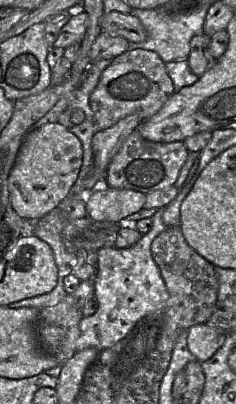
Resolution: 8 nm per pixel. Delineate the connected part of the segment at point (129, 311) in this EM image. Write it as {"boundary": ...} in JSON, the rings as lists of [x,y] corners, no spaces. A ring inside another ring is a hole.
{"boundary":[[[152,222],[151,229],[132,247],[99,249],[97,271],[93,278],[98,309],[93,315],[81,319],[76,352],[87,348],[99,351],[111,348],[127,335],[137,321],[166,304],[168,290],[151,254],[151,243],[156,236],[156,225]]]}

